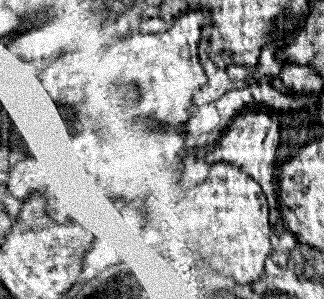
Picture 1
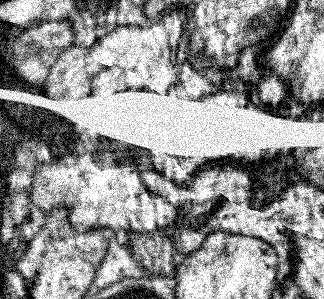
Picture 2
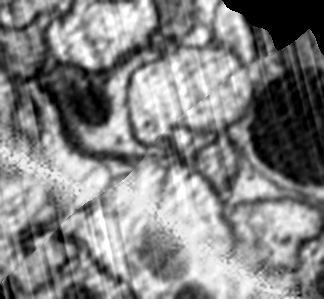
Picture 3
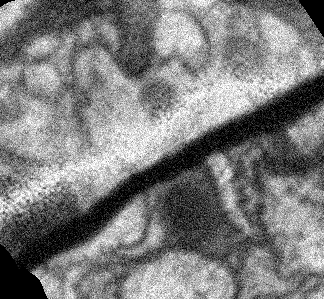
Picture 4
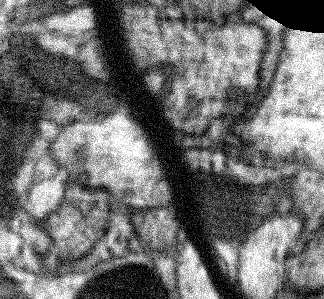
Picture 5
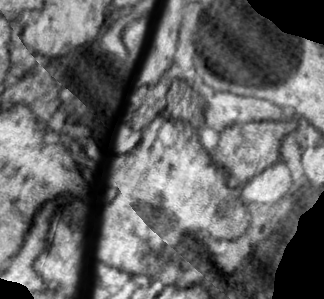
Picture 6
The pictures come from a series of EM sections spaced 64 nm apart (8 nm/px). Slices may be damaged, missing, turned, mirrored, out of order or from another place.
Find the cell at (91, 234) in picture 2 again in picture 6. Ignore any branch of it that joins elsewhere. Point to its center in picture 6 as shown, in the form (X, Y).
(245, 149)

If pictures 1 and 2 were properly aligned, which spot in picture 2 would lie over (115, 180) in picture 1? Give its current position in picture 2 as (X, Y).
(105, 209)

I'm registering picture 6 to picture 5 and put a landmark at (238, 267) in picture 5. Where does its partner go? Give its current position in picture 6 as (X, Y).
(103, 29)

